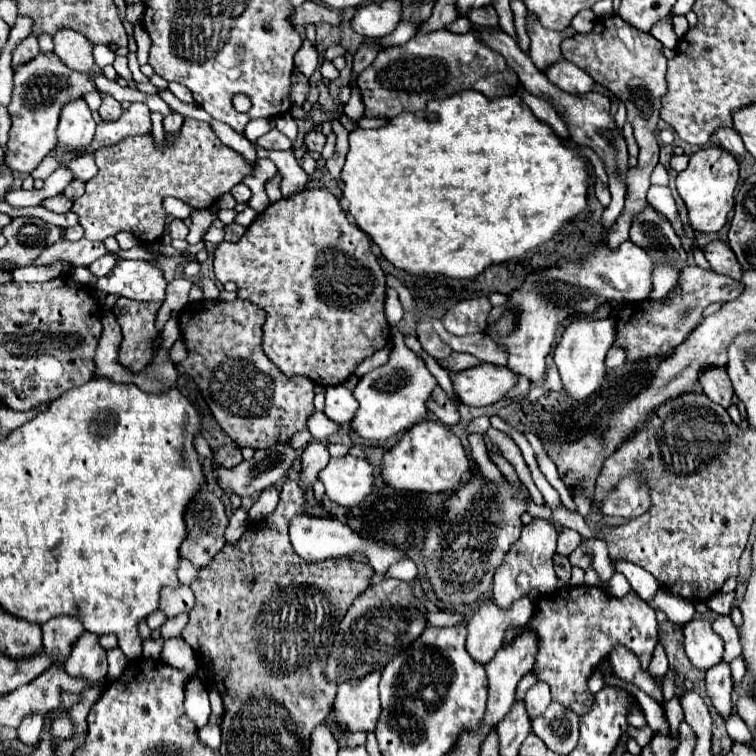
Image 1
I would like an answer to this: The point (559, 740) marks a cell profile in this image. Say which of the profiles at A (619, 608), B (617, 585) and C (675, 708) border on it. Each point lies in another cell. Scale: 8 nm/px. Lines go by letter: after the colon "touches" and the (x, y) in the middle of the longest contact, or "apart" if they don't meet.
A: touches (566, 707)
B: apart
C: apart

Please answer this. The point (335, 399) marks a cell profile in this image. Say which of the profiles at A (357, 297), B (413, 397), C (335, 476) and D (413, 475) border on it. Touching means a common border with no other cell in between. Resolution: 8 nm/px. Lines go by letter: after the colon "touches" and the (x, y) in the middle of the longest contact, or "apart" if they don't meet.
A: touches (334, 384)
B: touches (356, 409)
C: apart
D: apart

